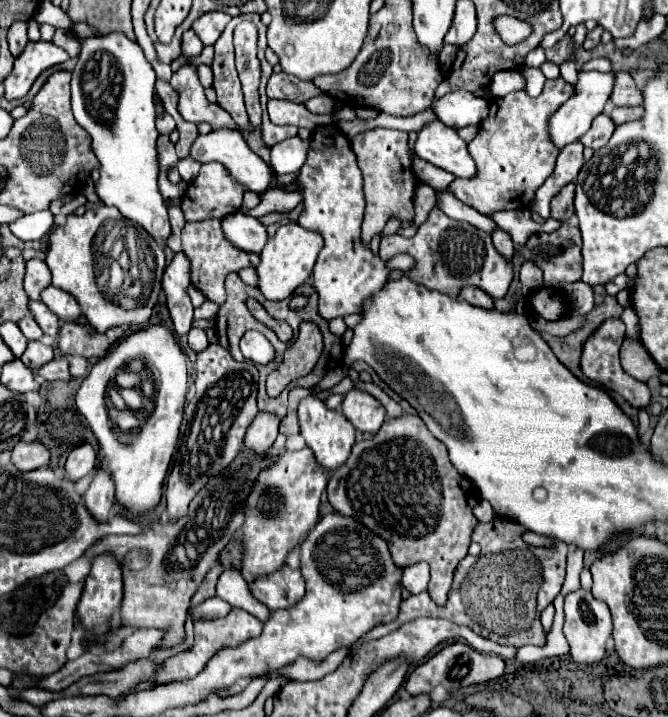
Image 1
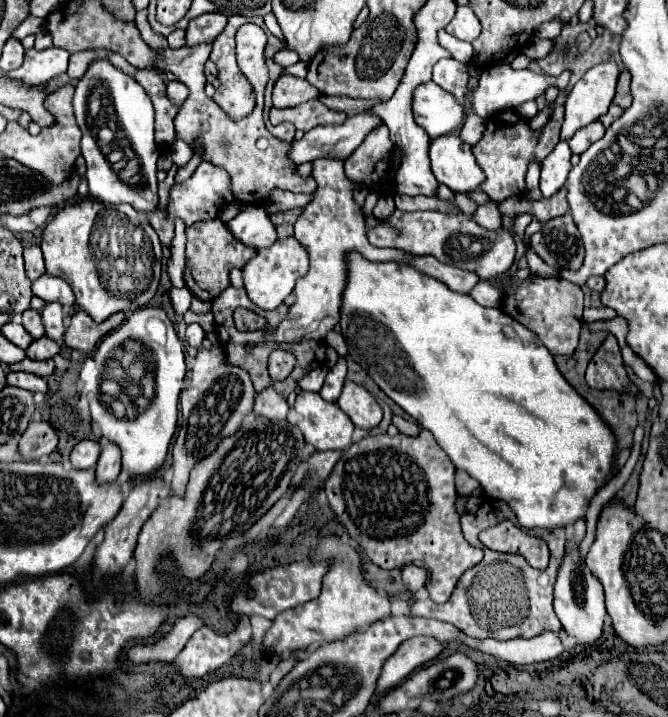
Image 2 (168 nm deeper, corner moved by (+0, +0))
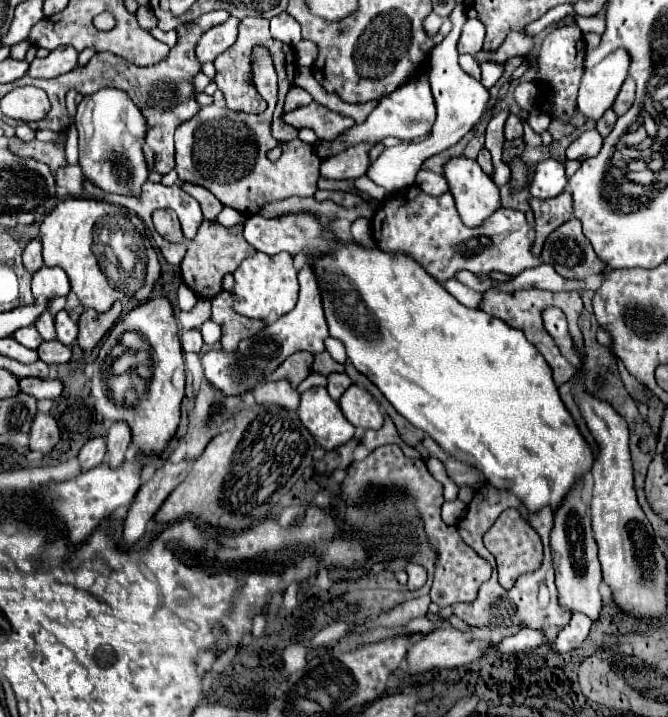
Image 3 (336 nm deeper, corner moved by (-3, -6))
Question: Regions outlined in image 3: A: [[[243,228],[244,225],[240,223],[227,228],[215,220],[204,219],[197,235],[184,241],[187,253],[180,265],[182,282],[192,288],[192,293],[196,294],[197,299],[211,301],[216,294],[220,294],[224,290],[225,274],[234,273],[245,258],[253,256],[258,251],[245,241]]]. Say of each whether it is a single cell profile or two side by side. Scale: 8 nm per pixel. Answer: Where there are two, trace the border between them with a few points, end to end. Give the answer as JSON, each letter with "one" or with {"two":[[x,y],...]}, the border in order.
{"A":"one"}

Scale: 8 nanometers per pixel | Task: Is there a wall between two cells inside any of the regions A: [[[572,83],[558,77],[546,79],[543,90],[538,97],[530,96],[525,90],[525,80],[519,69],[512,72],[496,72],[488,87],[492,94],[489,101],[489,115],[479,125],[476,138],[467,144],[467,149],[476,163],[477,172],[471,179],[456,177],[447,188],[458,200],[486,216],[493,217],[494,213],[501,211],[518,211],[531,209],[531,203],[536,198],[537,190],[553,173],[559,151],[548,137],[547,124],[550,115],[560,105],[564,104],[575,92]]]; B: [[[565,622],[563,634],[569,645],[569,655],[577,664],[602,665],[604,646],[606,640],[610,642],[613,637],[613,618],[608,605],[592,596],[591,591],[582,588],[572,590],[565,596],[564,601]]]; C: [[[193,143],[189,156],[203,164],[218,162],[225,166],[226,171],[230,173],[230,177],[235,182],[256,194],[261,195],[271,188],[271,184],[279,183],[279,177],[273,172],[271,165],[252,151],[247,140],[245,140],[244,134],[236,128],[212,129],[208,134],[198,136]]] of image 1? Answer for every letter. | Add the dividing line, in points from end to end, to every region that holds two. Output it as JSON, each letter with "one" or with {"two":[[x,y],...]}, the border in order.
{"A":{"two":[[524,89],[514,90],[501,97],[493,98]]},"B":"one","C":"one"}

